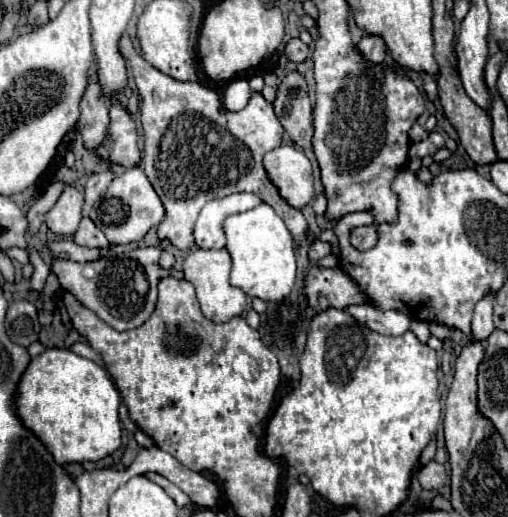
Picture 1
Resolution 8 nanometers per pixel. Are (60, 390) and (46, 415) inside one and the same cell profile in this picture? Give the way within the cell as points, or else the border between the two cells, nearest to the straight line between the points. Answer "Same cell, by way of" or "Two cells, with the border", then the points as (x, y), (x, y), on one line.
Same cell, by way of (58, 404)

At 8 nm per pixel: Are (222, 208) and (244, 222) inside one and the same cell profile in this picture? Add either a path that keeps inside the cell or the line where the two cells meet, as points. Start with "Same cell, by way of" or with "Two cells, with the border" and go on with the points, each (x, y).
Two cells, with the border (225, 248), (226, 235), (223, 229), (225, 219), (231, 215), (254, 209), (262, 202)

